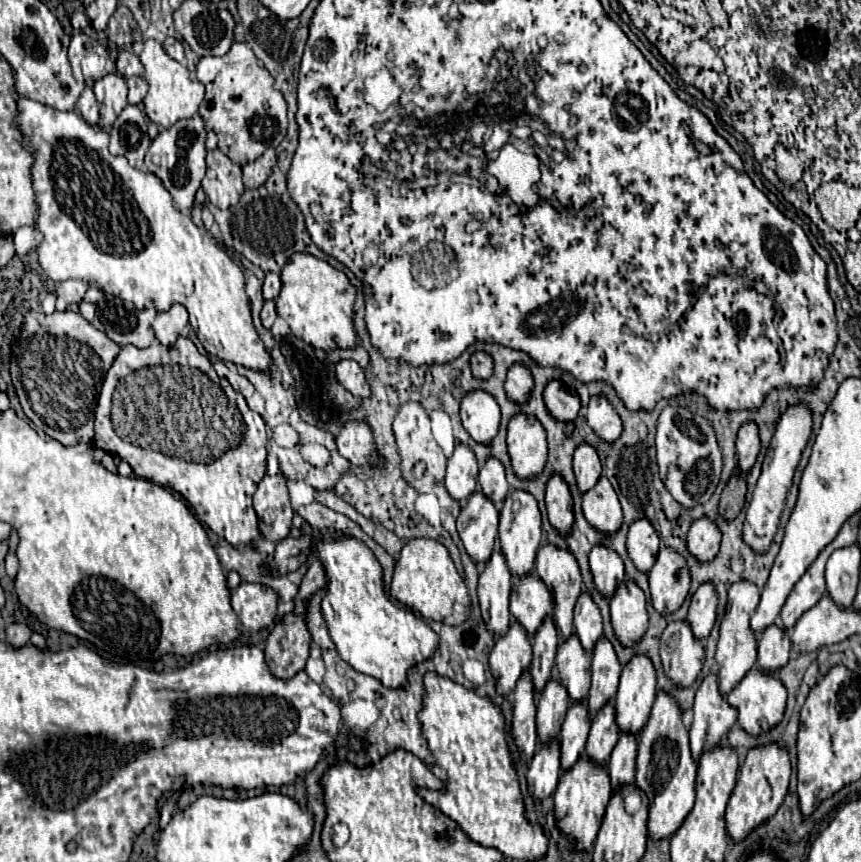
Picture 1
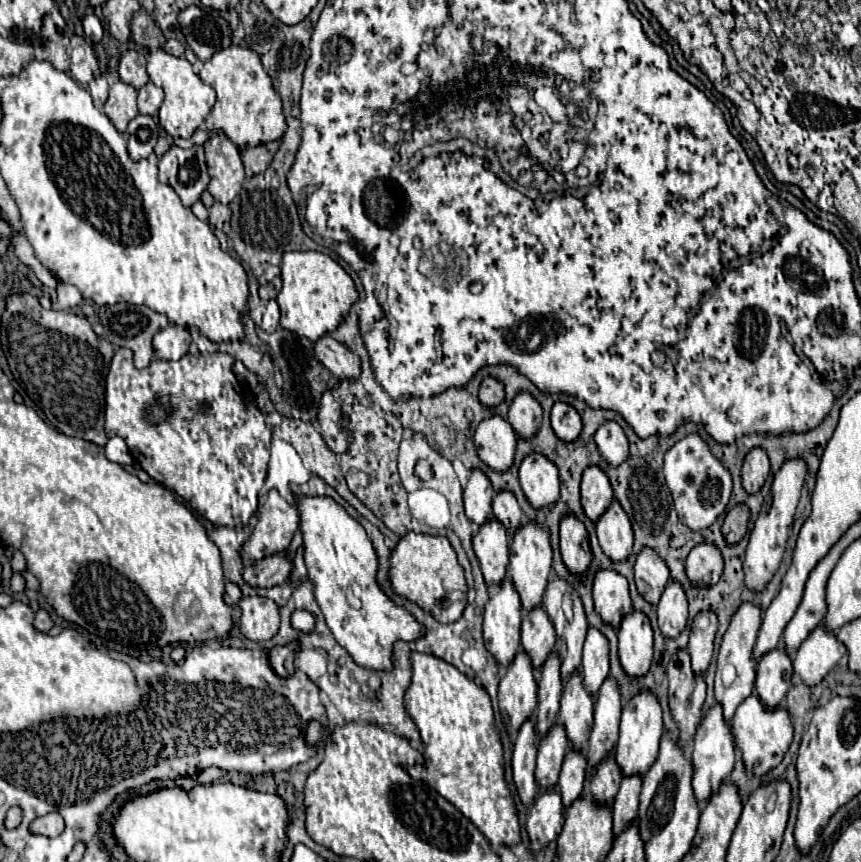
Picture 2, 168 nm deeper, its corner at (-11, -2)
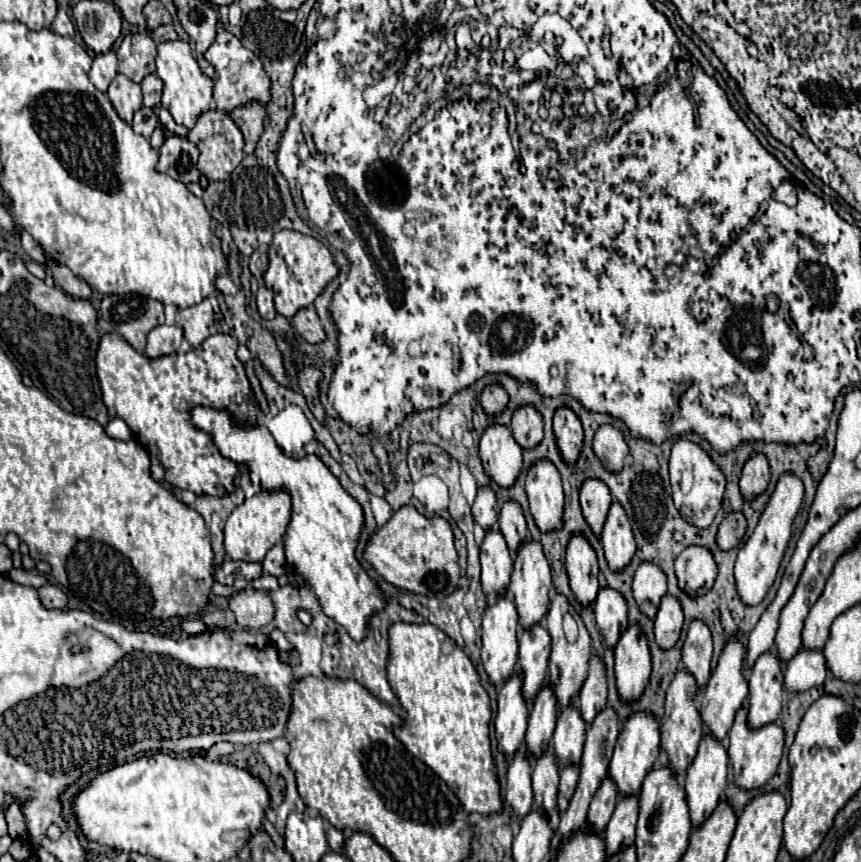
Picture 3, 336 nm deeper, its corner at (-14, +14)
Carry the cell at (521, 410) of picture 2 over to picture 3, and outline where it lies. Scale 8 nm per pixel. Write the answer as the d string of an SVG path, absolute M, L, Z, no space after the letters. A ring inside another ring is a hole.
M532 404L516 408L512 414L510 430L512 430L514 440L522 448L532 448L542 440L542 426L544 426L542 416Z

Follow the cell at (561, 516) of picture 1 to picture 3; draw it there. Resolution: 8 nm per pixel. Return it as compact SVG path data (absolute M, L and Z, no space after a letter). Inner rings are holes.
M572 534L566 548L566 570L578 602L590 604L598 594L598 560L592 544L582 534Z

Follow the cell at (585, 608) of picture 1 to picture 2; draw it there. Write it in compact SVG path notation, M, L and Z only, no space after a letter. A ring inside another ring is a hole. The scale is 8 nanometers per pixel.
M589 628L587 632L581 674L583 674L585 690L589 692L589 696L595 698L601 684L609 676L609 644L607 638L595 628Z

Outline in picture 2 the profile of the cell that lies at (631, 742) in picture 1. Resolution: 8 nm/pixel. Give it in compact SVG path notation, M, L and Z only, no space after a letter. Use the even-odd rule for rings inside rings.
M639 776L623 778L619 794L615 796L615 802L613 802L613 834L615 836L619 836L637 818L639 792L641 792Z

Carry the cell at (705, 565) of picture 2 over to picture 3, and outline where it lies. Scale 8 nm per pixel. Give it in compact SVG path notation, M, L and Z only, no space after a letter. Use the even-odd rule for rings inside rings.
M688 546L676 558L678 584L690 596L700 596L712 588L718 574L718 564L712 552L704 546Z

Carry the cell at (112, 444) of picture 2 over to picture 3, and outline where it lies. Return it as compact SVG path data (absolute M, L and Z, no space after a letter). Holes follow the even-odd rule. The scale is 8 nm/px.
M112 418L106 426L106 434L110 438L116 438L116 440L130 440L132 438L132 430L128 428L128 424L120 418Z

